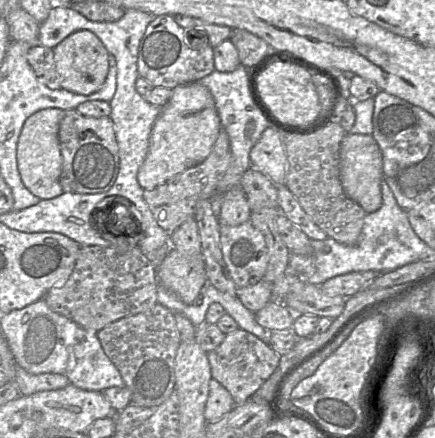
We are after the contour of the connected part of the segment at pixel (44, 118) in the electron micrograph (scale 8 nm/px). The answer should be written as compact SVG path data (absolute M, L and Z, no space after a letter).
M48 108L31 115L24 123L17 145L17 164L24 186L40 200L53 199L64 193L60 184L62 155L59 125L64 111Z

